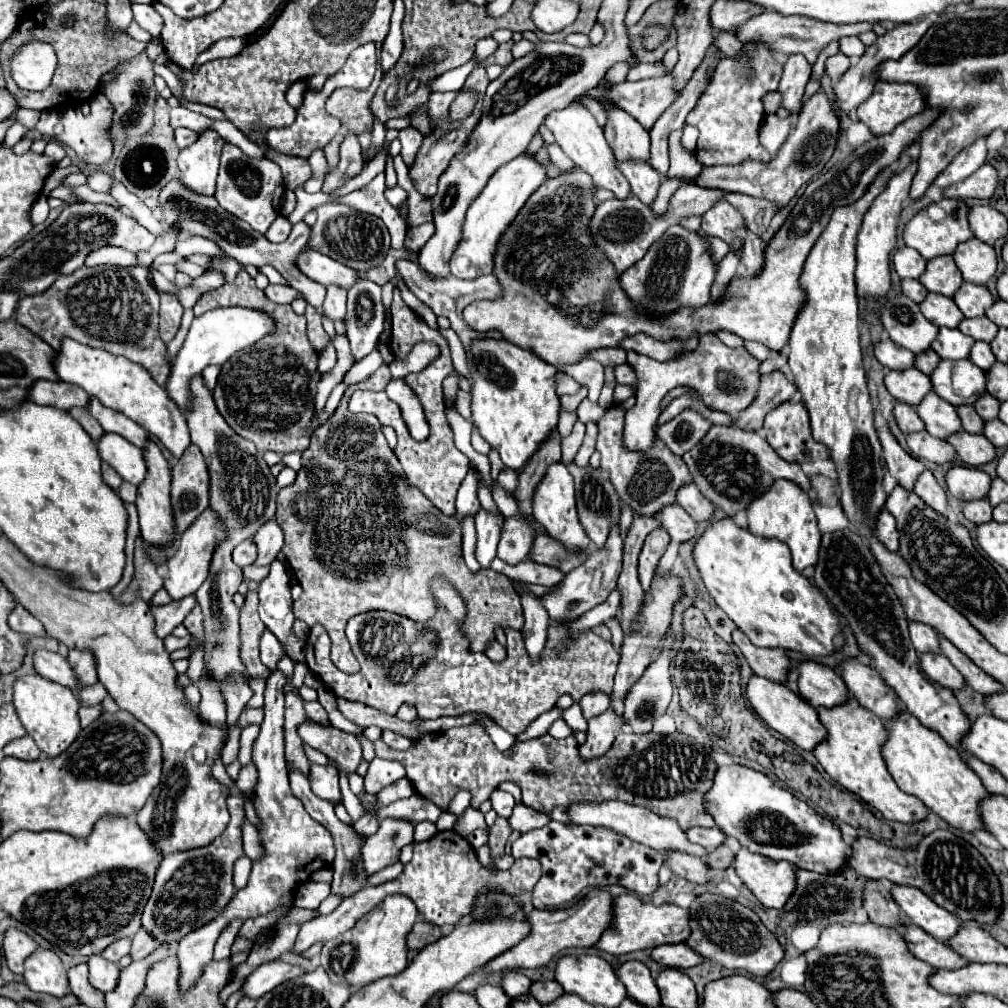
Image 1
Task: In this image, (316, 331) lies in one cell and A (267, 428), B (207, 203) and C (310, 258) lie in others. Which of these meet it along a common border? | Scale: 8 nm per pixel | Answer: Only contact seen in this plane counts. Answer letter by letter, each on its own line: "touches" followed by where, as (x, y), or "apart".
A: touches (307, 336)
B: touches (314, 307)
C: apart

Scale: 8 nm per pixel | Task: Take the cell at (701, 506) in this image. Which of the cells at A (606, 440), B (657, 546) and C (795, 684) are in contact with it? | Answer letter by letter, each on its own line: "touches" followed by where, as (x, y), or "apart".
A: touches (677, 492)
B: apart
C: apart

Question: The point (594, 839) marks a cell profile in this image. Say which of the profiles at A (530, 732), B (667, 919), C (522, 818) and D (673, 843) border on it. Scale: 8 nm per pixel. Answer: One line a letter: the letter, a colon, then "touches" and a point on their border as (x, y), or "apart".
A: apart
B: touches (638, 895)
C: touches (536, 828)
D: touches (621, 834)

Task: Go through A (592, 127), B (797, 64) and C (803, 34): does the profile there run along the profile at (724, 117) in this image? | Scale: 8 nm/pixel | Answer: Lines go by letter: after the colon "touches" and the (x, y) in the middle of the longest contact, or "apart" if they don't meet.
A: apart
B: touches (780, 76)
C: touches (762, 41)

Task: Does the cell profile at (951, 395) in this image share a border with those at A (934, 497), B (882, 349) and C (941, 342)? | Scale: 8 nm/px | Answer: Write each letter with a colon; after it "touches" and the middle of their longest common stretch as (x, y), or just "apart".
A: apart
B: apart
C: touches (954, 359)

